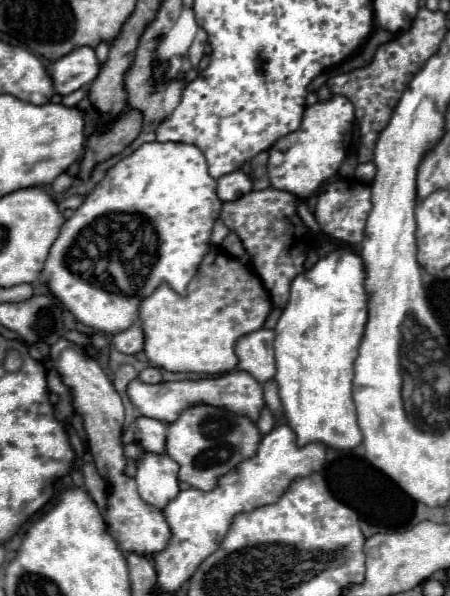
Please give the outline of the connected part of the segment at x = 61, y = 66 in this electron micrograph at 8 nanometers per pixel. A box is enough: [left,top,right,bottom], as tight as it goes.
[48,46,98,96]

